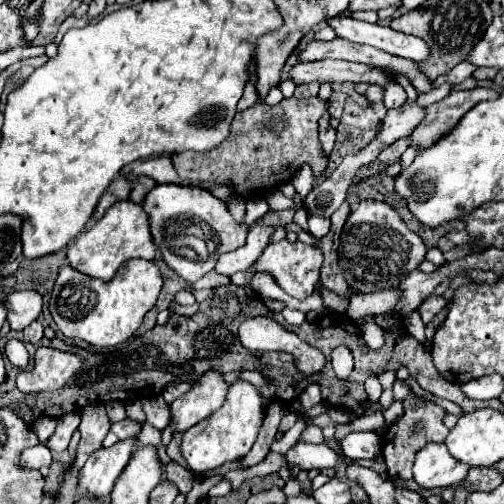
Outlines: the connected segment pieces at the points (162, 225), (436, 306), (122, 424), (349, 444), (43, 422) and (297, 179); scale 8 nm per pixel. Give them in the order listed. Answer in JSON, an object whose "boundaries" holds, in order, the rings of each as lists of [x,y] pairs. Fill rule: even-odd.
{"boundaries":[[[[178,183],[154,187],[146,195],[142,207],[150,215],[152,237],[158,249],[162,251],[164,261],[188,283],[194,283],[202,279],[206,273],[210,273],[220,255],[230,253],[240,245],[244,245],[248,225],[256,223],[270,211],[270,205],[264,199],[248,199],[244,221],[238,223],[230,215],[228,205],[218,197],[214,197],[210,191],[200,187],[186,187]]],[[[428,297],[420,307],[418,307],[418,313],[422,317],[422,321],[428,325],[432,321],[432,317],[446,305],[446,299],[444,297]]],[[[124,419],[118,423],[112,423],[112,433],[116,433],[118,439],[126,439],[128,435],[138,435],[140,433],[140,423],[134,423],[132,419]]],[[[350,433],[342,439],[344,455],[352,459],[374,459],[380,453],[380,437],[376,433]]],[[[40,417],[40,419],[36,419],[36,421],[32,423],[32,429],[34,429],[34,433],[38,435],[40,443],[44,443],[44,441],[54,433],[54,429],[56,429],[56,419]]],[[[304,165],[296,172],[291,182],[303,200],[314,185],[314,176],[311,167]]]]}

